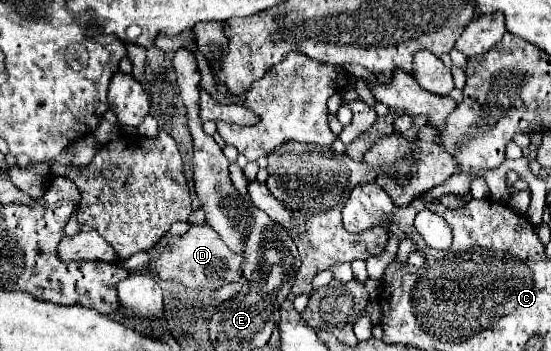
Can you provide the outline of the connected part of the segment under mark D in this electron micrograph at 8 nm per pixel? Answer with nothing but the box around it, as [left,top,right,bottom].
[147,222,243,290]

